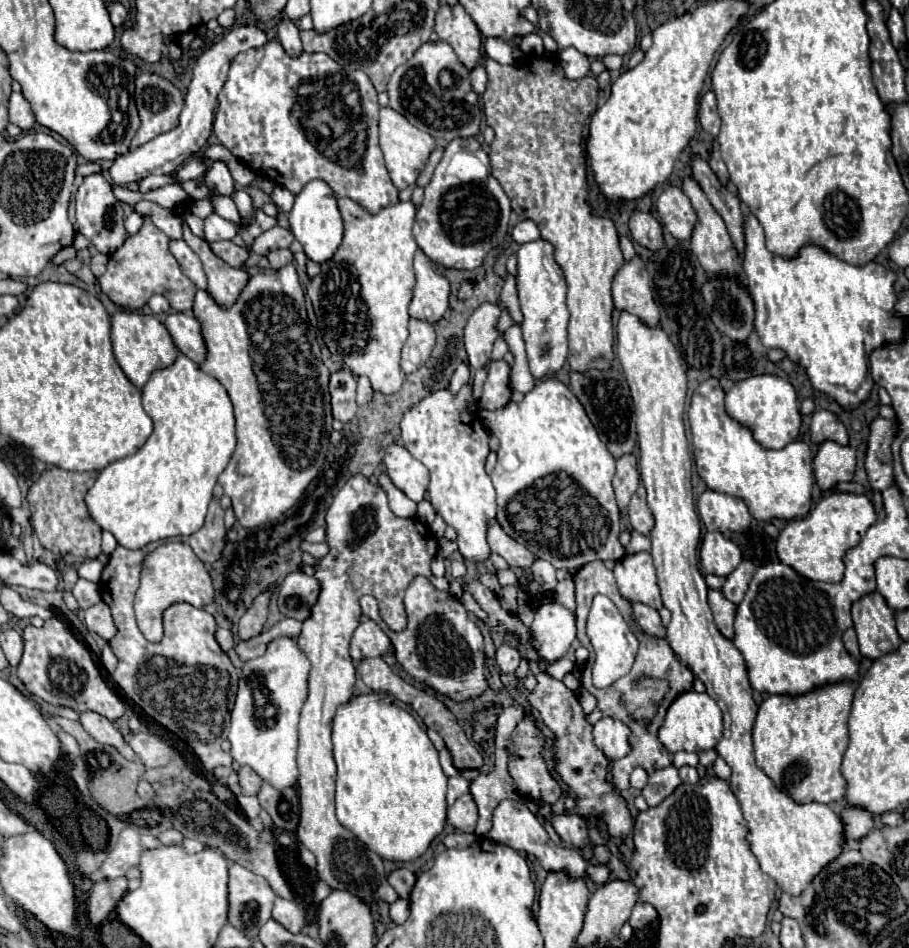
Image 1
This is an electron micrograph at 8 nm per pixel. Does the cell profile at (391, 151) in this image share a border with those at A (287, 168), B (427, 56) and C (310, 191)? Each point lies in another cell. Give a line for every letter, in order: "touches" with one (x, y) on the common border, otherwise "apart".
A: touches (382, 153)
B: touches (412, 124)
C: apart

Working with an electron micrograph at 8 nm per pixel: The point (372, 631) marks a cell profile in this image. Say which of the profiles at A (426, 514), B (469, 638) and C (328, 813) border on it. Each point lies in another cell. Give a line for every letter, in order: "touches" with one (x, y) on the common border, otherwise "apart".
A: apart
B: touches (380, 629)
C: touches (351, 639)

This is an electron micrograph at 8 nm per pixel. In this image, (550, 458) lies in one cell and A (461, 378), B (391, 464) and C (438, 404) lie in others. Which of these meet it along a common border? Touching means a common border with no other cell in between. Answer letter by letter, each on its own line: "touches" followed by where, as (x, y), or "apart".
A: apart
B: apart
C: touches (495, 495)

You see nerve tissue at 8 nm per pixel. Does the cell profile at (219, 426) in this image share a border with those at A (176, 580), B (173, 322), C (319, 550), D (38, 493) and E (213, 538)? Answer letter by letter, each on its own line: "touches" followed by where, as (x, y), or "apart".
A: touches (170, 539)
B: touches (189, 358)
C: apart
D: touches (86, 504)
E: touches (204, 518)

